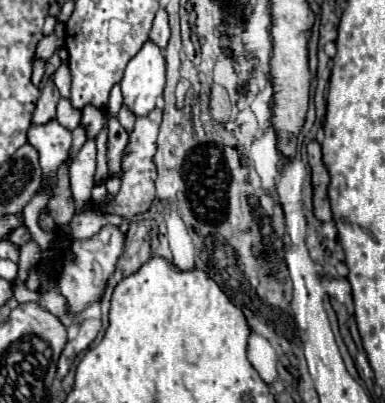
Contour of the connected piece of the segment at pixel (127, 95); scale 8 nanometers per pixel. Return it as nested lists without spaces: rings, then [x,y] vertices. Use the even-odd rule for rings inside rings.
[[[147,42],[125,68],[121,80],[123,106],[135,116],[147,116],[157,106],[157,98],[163,96],[163,88],[165,60],[161,50],[153,42]]]

